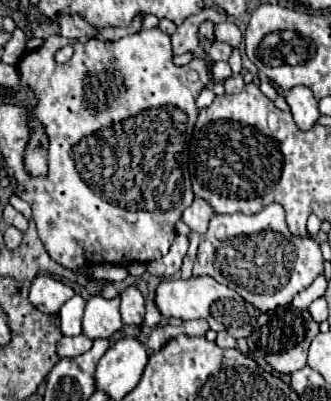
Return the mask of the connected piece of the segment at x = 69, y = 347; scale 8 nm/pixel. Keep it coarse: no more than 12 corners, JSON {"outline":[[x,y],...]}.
{"outline":[[63,336],[57,346],[59,358],[73,358],[91,348],[87,336]]}

